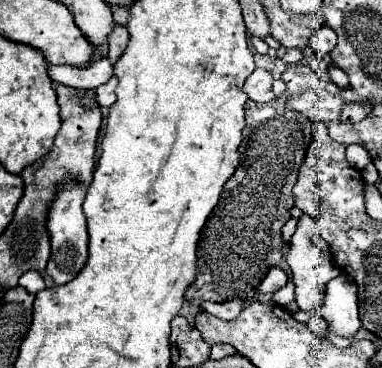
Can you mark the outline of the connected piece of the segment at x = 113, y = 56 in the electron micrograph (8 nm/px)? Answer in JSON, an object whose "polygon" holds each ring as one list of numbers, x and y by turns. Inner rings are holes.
{"polygon":[[115,24,113,30,111,30,111,34,107,36,107,44,109,44,109,54,107,54,107,56,109,56,109,60,111,60,113,64,115,64,115,60,121,56,123,48,127,46,127,40,129,40,127,28]]}

